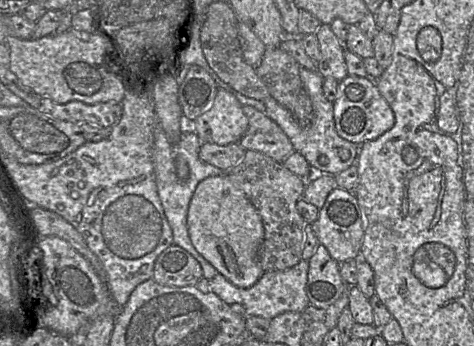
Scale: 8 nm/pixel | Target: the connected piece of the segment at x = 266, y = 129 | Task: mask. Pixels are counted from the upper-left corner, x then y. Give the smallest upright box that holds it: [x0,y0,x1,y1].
[238,106,295,163]

